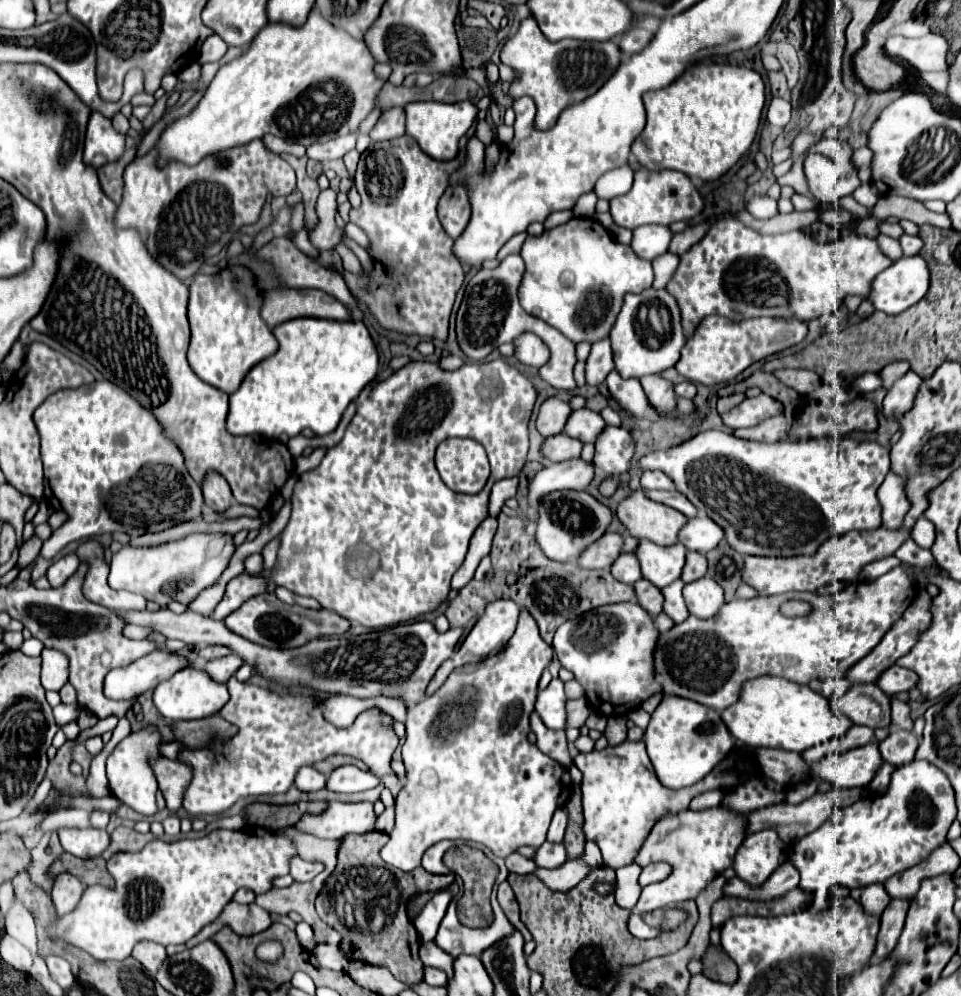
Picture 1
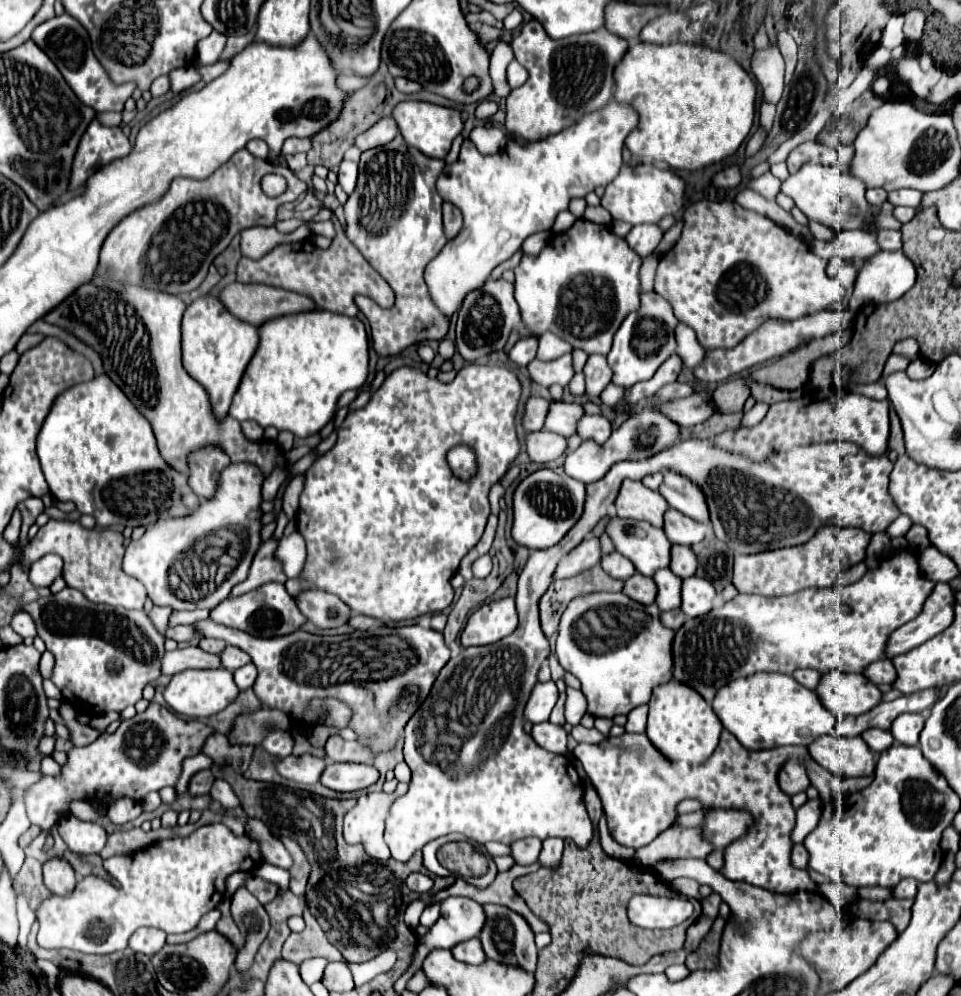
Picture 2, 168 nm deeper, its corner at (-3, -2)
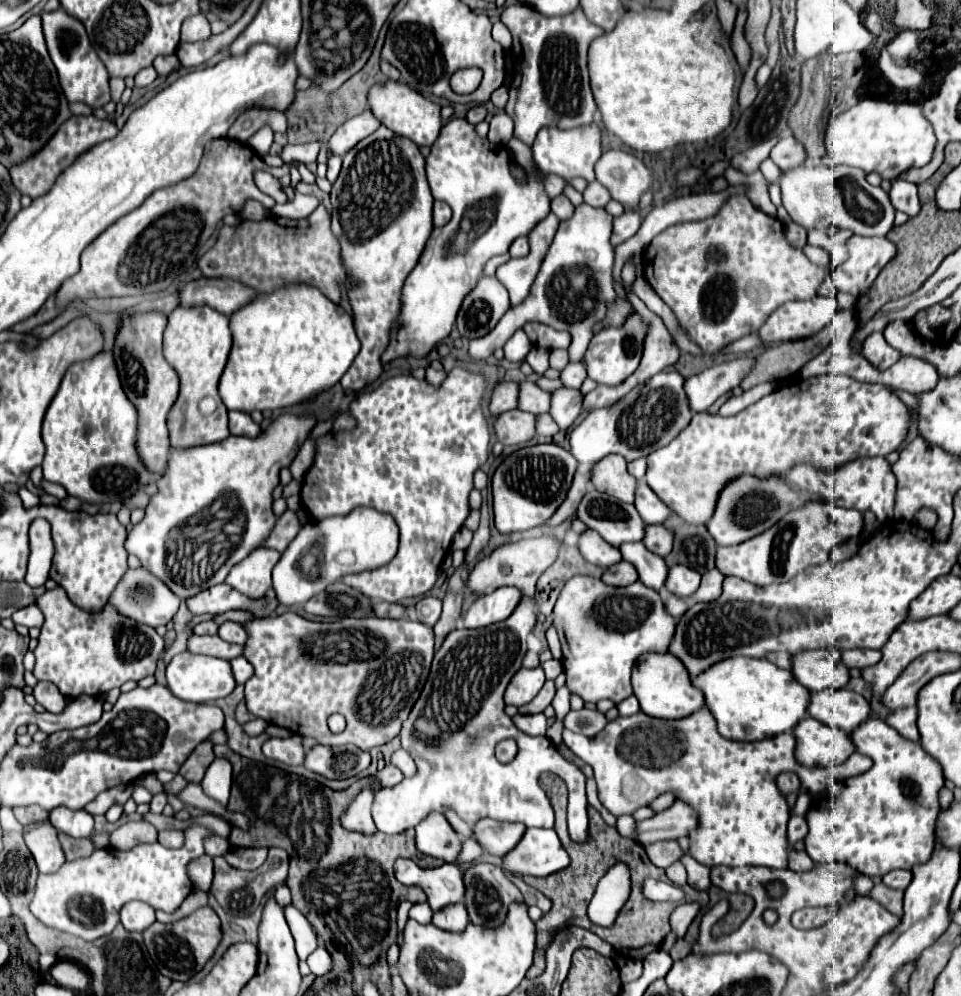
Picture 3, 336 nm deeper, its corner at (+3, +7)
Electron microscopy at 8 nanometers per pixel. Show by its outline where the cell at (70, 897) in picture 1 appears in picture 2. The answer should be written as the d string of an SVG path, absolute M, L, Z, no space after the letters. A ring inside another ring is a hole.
M51 858L43 864L43 882L53 894L65 896L75 888L77 878L71 864L67 864L67 860Z

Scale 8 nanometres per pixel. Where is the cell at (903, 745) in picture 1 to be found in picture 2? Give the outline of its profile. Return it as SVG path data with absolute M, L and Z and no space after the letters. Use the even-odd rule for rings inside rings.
M865 730L861 734L861 738L867 742L867 746L875 754L881 752L881 750L885 750L885 748L889 748L891 744L895 744L895 740L893 740L893 736L891 736L889 730Z

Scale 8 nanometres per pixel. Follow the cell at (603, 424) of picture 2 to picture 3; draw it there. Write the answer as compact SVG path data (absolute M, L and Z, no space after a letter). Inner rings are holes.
M557 389L553 393L551 417L561 429L569 429L583 411L583 395L577 389Z

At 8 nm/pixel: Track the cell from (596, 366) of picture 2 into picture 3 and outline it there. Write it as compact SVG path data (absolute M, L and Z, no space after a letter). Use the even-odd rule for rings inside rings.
M577 361L577 363L569 363L563 371L561 371L561 381L565 387L571 389L581 389L583 381L585 381L587 373L585 373L585 363Z

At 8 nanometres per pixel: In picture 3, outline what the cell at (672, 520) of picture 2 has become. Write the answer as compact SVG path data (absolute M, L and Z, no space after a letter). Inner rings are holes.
M639 481L635 507L647 525L663 525L673 515L673 511L653 493L653 489L649 489L645 481Z

